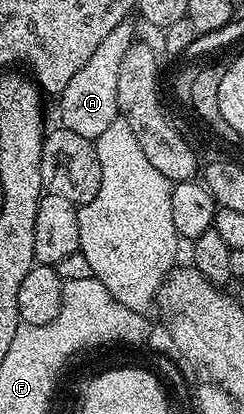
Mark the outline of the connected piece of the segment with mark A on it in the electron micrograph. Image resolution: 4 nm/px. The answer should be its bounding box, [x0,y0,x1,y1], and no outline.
[60,19,136,141]

